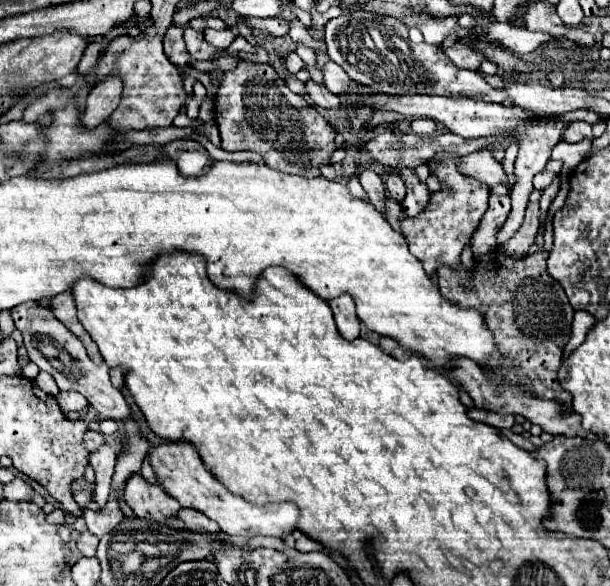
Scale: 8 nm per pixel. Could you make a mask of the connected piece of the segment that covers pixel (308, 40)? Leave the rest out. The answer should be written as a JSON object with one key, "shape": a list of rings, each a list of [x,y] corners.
{"shape":[[[292,24],[292,28],[290,28],[290,38],[292,38],[294,42],[300,42],[300,44],[312,48],[316,54],[322,52],[322,46],[308,34],[308,30],[306,30],[302,24]]]}

